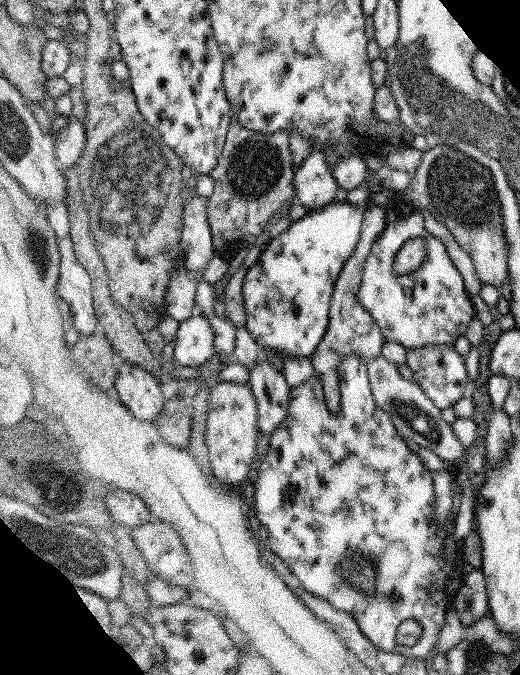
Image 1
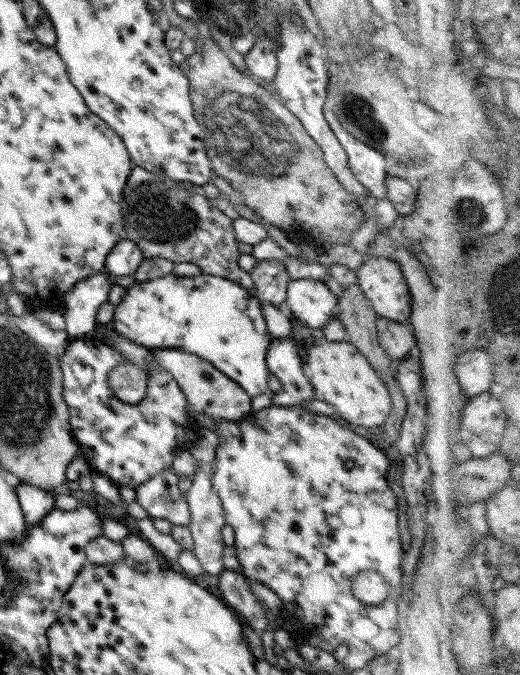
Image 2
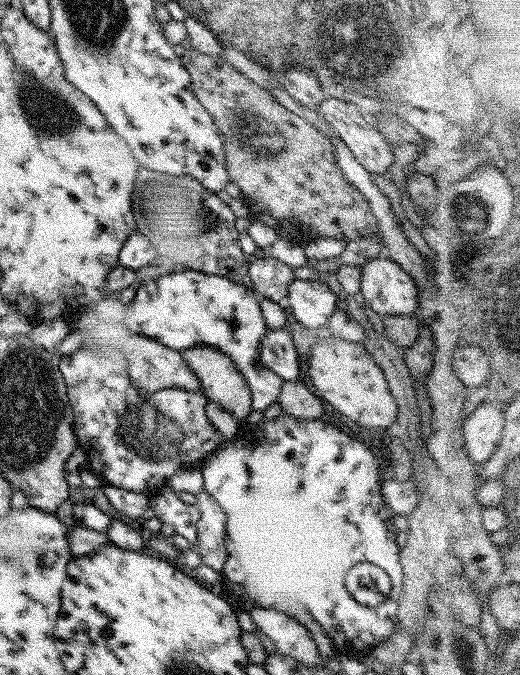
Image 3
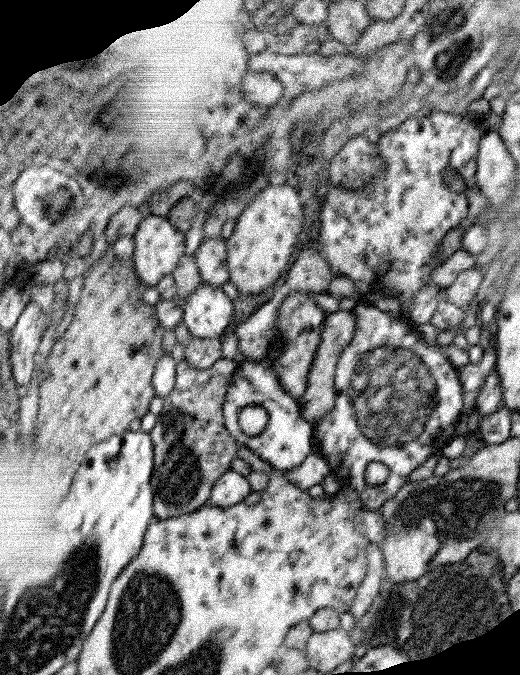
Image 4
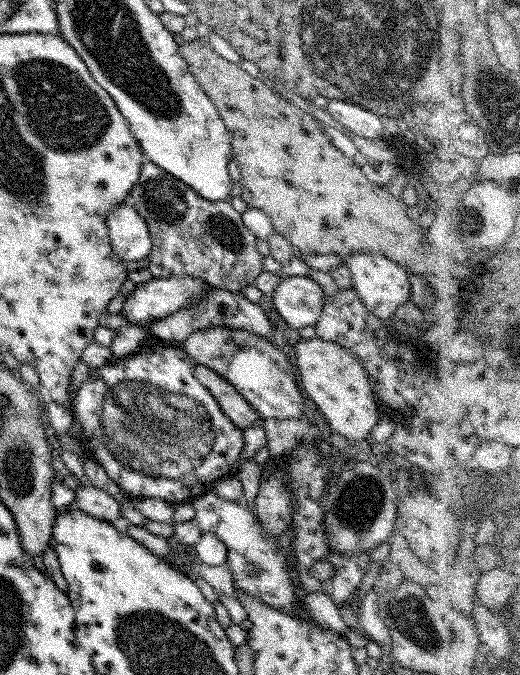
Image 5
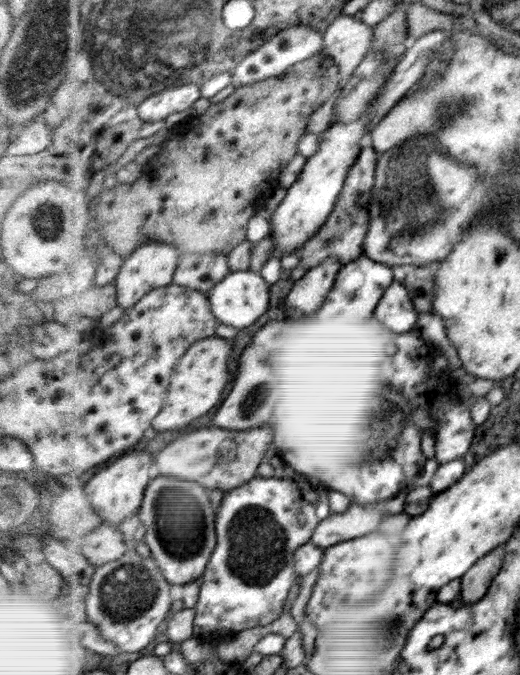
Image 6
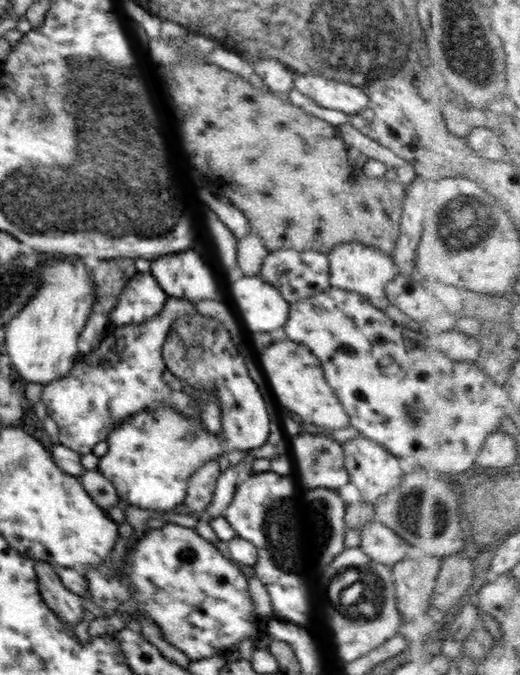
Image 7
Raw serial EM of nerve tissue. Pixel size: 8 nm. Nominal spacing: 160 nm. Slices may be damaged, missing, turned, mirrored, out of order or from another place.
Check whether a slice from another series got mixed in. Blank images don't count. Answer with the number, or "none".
none

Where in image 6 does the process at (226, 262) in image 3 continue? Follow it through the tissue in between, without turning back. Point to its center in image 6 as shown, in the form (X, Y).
(341, 237)

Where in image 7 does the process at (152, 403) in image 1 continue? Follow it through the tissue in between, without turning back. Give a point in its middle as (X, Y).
(366, 271)

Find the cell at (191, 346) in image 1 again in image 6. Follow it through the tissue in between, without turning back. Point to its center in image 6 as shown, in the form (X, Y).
(241, 297)

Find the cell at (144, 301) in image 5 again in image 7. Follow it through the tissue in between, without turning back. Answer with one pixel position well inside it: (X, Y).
(141, 300)

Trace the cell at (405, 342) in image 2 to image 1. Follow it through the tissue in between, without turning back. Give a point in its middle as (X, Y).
(173, 420)

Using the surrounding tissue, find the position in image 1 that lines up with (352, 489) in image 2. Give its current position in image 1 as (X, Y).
(299, 510)

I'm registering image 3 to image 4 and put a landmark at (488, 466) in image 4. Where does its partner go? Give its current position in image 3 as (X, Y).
(44, 486)

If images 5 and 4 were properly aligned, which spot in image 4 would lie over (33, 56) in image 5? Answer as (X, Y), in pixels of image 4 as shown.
(107, 665)

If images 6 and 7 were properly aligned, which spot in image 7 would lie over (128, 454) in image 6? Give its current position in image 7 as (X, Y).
(377, 458)

